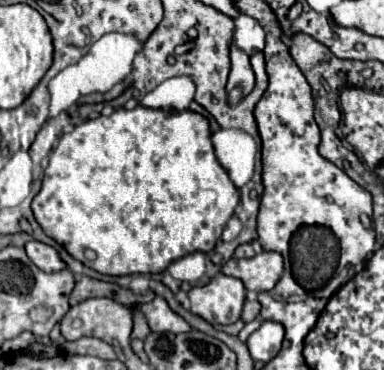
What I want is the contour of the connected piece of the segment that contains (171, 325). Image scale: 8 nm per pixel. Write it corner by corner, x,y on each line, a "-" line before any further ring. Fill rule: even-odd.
156,296
152,302
140,306
140,312
146,316
150,330
154,332
188,332
190,324
180,318
162,296

